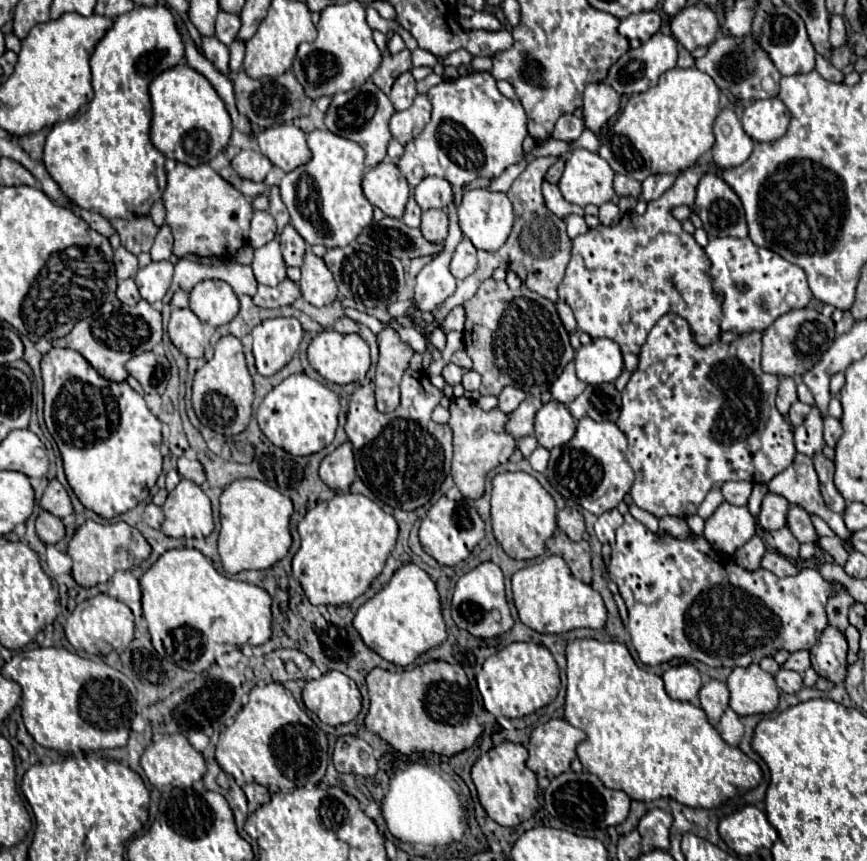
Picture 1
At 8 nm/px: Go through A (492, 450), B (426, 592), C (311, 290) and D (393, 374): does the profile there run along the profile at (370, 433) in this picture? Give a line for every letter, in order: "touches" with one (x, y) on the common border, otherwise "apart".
A: touches (452, 447)
B: apart
C: apart
D: touches (400, 396)

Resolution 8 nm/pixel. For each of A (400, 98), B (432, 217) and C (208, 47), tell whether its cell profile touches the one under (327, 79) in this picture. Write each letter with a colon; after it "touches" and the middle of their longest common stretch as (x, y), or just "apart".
A: apart
B: apart
C: apart

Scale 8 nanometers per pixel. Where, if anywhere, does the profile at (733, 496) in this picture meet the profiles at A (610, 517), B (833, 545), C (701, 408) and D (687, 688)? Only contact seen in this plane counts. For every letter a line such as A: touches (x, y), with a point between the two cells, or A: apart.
A: apart
B: apart
C: touches (737, 480)
D: apart

